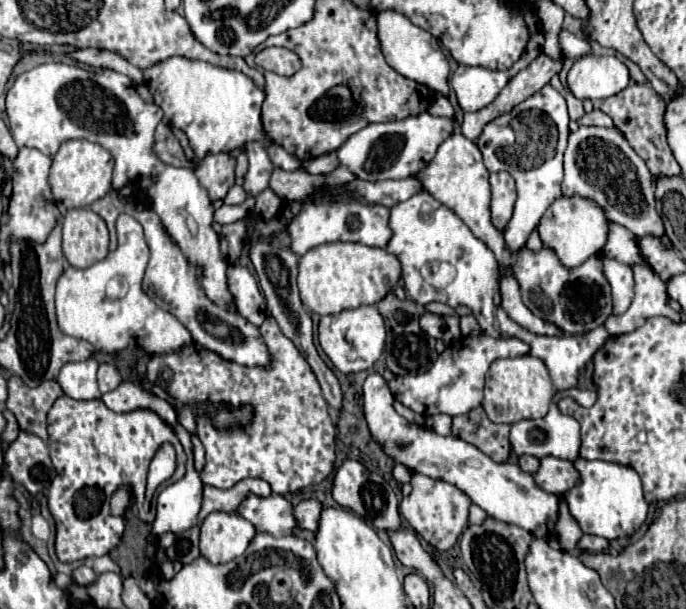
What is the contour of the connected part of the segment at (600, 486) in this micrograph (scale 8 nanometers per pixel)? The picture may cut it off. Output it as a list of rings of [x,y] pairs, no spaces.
[[[583,458],[575,462],[575,468],[581,474],[581,482],[579,486],[571,488],[565,494],[565,500],[569,504],[573,518],[579,522],[585,534],[595,534],[607,540],[615,540],[621,536],[631,536],[641,528],[641,524],[647,518],[649,506],[643,498],[641,478],[635,470],[615,462],[603,462],[603,460],[591,462]]]

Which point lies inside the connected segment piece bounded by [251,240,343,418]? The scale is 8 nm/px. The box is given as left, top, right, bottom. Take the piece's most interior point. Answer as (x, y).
(277, 269)

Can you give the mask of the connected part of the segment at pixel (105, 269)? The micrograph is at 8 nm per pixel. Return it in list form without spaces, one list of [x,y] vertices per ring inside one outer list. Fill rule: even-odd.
[[[121,214],[117,220],[117,238],[119,246],[115,252],[109,252],[107,258],[83,270],[69,266],[59,278],[55,304],[61,332],[91,342],[99,352],[117,352],[127,346],[139,346],[147,354],[169,354],[181,350],[191,342],[189,330],[173,314],[155,306],[141,288],[149,260],[143,228],[129,214]],[[113,278],[123,278],[123,290],[115,298],[107,294],[107,286]]]

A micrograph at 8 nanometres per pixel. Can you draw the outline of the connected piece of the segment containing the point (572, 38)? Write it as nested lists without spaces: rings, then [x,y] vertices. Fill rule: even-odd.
[[[561,30],[559,42],[561,42],[563,58],[581,58],[581,56],[591,54],[589,42],[585,38],[581,38],[581,36],[575,36],[575,34],[567,32],[567,30]]]

